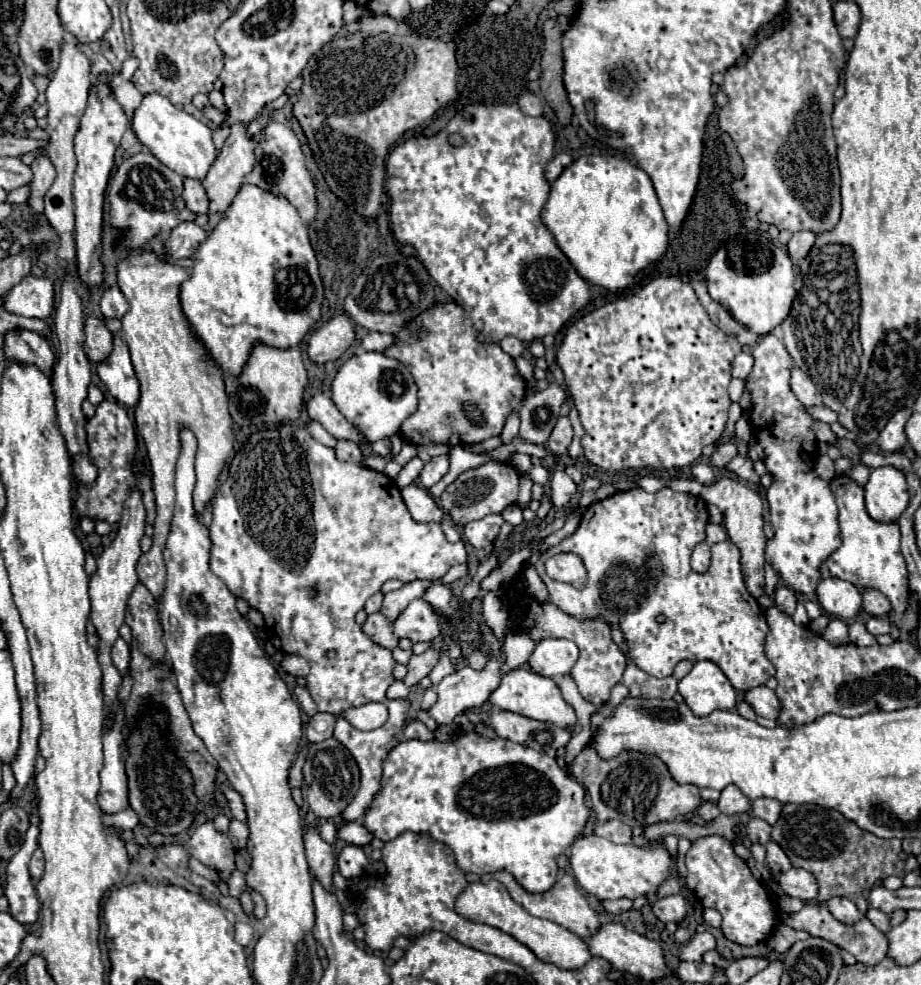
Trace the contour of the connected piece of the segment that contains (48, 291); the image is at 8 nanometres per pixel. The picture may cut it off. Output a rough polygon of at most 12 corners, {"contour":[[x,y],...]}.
{"contour":[[25,276],[5,296],[13,314],[47,318],[55,286],[47,276]]}

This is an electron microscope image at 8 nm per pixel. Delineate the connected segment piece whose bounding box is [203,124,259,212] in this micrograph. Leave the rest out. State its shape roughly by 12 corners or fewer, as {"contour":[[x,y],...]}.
{"contour":[[231,124],[203,186],[209,212],[233,202],[253,170],[257,146],[247,126]]}

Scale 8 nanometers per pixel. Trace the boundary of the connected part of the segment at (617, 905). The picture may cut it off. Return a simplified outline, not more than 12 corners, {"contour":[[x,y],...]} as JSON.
{"contour":[[603,900],[603,908],[611,914],[633,910],[633,900]]}

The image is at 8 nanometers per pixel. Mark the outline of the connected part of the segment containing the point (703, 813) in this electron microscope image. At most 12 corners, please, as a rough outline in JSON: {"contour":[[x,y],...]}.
{"contour":[[703,802],[697,808],[705,822],[715,820],[719,812],[717,804]]}

